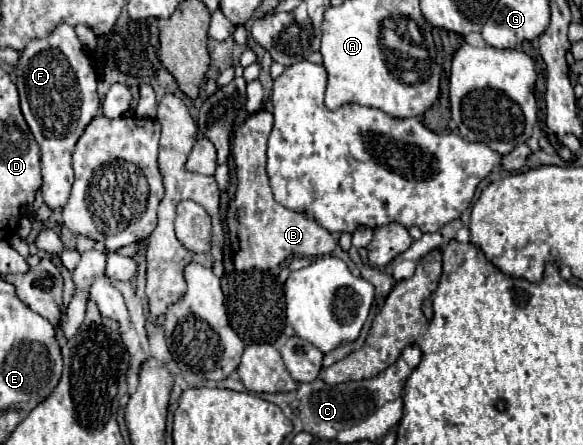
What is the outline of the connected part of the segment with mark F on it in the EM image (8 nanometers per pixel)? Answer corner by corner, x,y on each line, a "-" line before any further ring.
58,24
46,38
32,40
16,64
16,86
20,92
22,114
42,150
42,198
52,210
60,210
72,190
72,154
86,126
98,116
100,100
96,94
96,72
92,58
68,24

